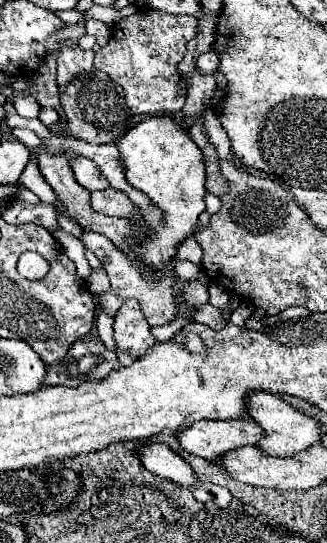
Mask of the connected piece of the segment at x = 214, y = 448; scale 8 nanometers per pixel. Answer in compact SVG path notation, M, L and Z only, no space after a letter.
M249 418L199 420L197 424L177 434L177 440L185 452L191 452L211 462L227 450L257 444L257 440L261 438L263 430Z

